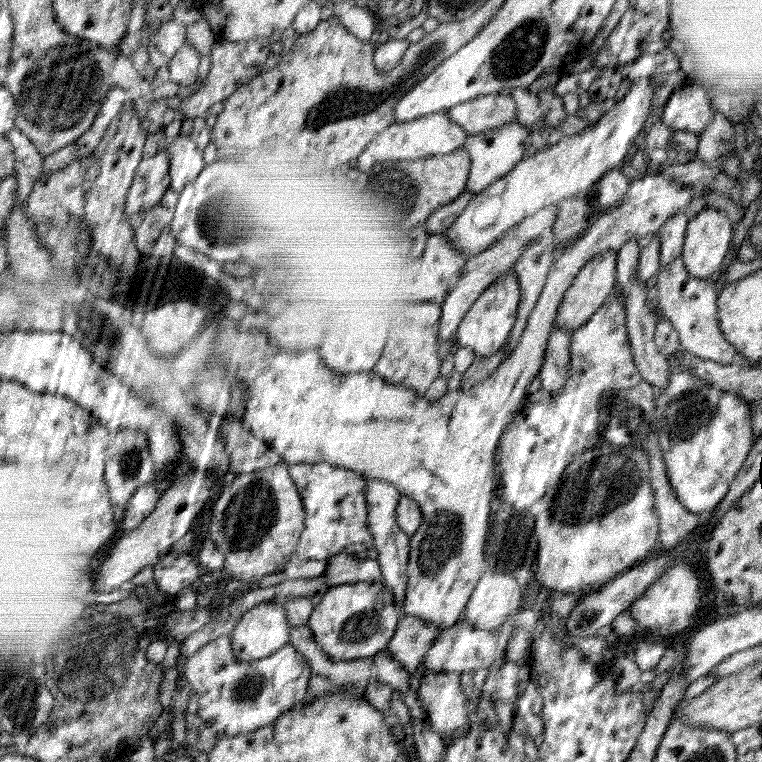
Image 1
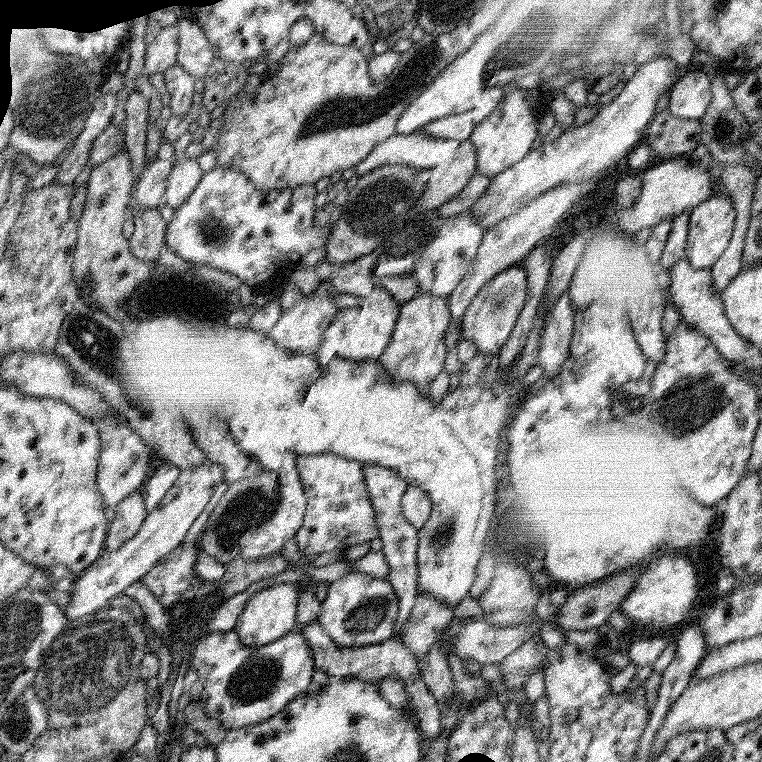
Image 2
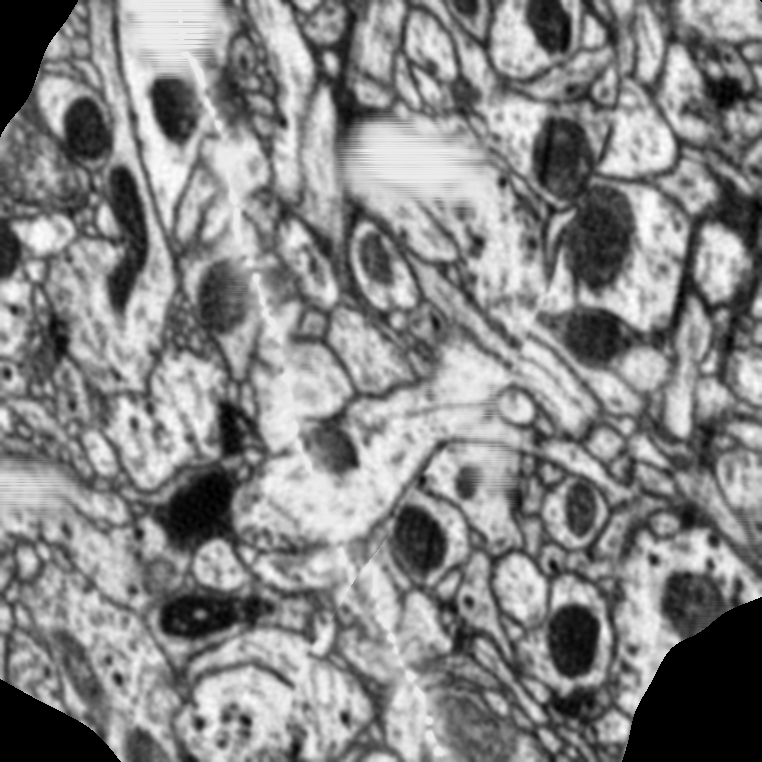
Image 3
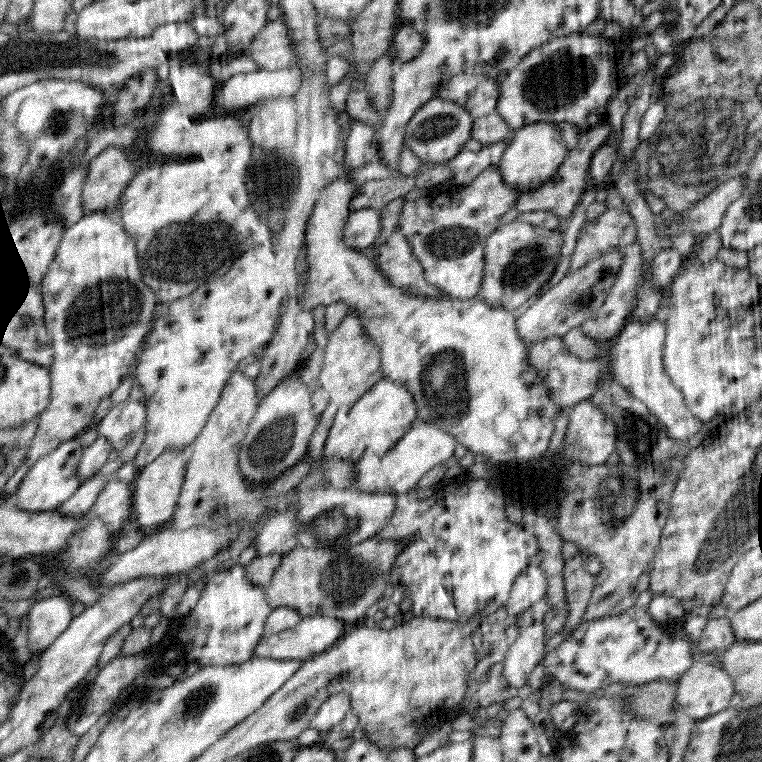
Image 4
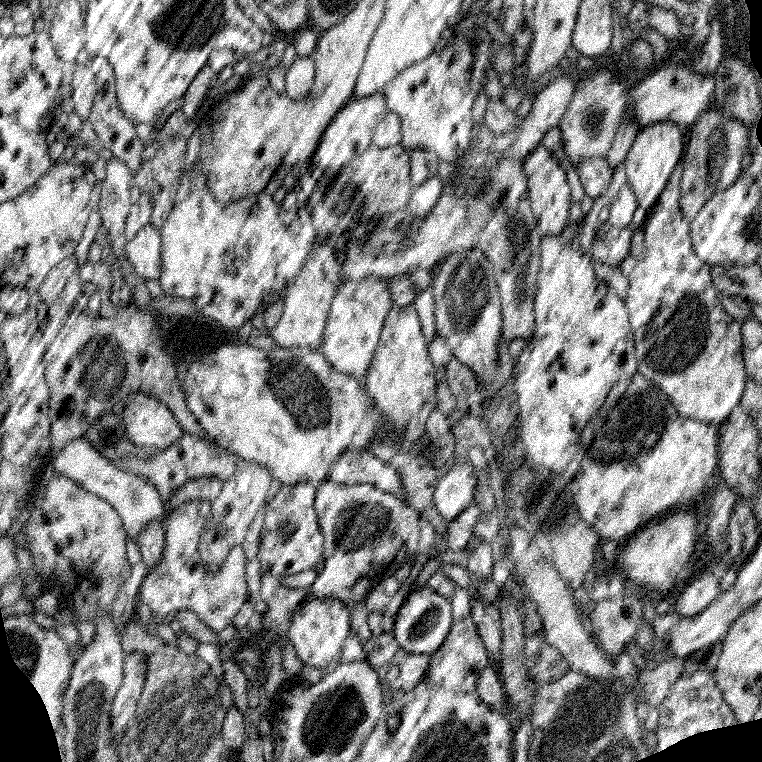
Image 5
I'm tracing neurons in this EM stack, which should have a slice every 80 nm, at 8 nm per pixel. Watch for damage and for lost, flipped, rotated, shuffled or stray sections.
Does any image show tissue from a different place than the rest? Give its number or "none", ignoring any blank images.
none

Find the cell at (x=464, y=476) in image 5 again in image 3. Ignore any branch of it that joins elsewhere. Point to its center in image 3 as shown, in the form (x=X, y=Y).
(x=516, y=406)

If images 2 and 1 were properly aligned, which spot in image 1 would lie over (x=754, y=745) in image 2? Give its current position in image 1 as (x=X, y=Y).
(x=748, y=756)

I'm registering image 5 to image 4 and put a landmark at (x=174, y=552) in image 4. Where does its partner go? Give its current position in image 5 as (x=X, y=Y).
(x=509, y=148)

